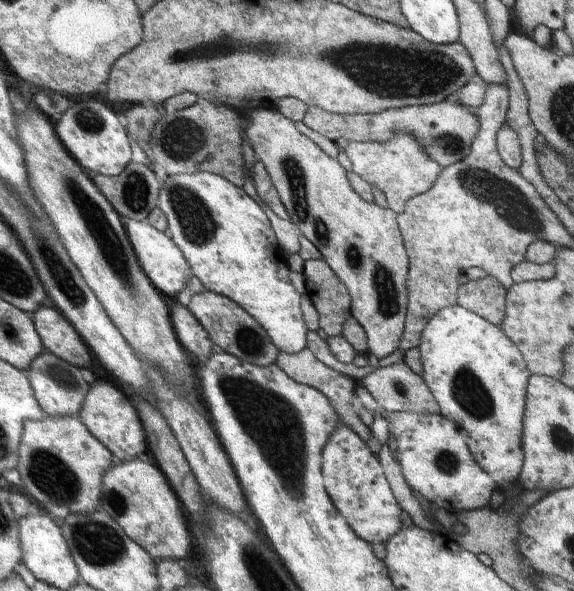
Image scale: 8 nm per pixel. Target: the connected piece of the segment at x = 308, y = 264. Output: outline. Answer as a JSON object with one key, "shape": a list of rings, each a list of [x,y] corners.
{"shape":[[[323,258],[304,261],[303,274],[306,292],[319,314],[321,334],[342,335],[344,322],[351,316],[348,289]]]}

